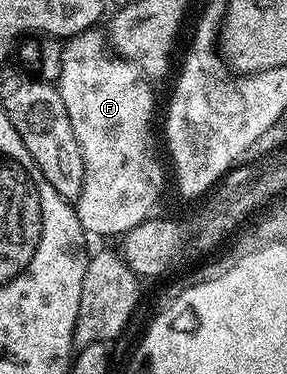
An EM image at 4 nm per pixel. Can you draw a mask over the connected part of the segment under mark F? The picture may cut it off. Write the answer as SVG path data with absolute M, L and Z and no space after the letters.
M101 30L81 31L65 40L56 86L60 97L64 97L64 109L68 109L68 121L72 121L72 133L76 133L84 161L84 183L76 200L76 210L87 236L128 234L136 225L151 218L153 211L150 210L162 195L162 167L150 136L150 122L154 119L154 91L150 83L135 63L111 51Z

